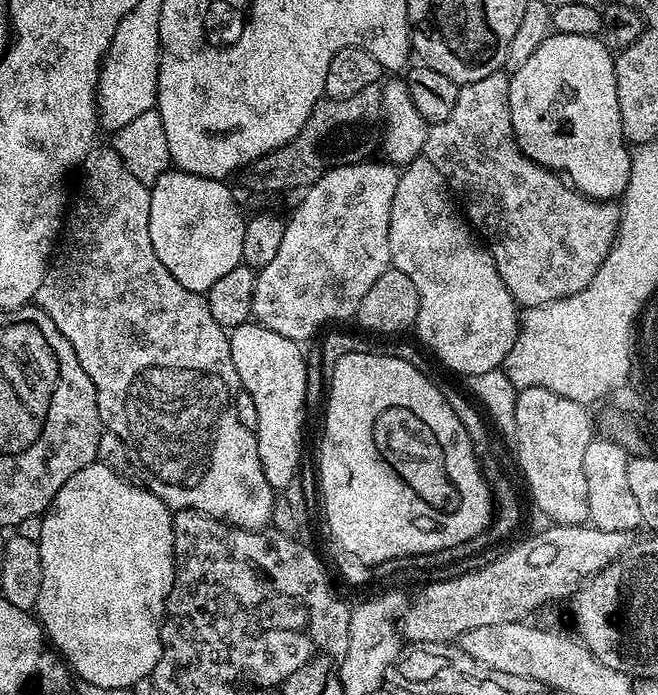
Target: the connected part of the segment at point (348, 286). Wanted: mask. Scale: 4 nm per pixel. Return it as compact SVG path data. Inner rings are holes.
M387 162L372 163L343 164L324 172L322 178L308 185L300 205L293 210L292 217L287 217L277 256L270 261L270 266L259 269L252 306L255 323L274 330L274 334L282 334L282 338L305 342L323 324L331 320L352 320L357 315L366 292L392 263L390 206L400 172Z

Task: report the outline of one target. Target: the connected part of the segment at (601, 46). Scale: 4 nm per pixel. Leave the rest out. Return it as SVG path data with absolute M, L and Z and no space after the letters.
M552 32L542 42L542 46L538 46L538 50L534 50L534 54L530 54L530 58L526 58L526 62L522 63L522 66L518 67L516 72L508 76L508 105L510 106L512 129L516 135L518 146L534 163L540 164L544 168L550 168L557 174L563 174L568 183L577 192L581 192L583 196L589 196L592 200L615 201L617 198L623 197L626 186L628 185L628 179L630 178L632 158L629 145L624 139L622 114L618 110L616 61L613 53L600 38L596 36L583 36L582 34L558 34L557 32Z

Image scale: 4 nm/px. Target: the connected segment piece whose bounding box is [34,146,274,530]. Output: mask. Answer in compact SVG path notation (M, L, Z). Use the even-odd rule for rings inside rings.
M101 146L93 147L87 158L85 158L82 167L79 169L78 177L80 176L80 185L76 188L76 201L74 201L73 204L71 201L70 207L67 209L66 223L62 228L62 243L59 245L55 255L51 257L48 270L42 278L42 286L38 286L38 290L34 297L35 307L41 308L54 322L54 326L58 326L58 330L62 330L62 334L70 342L70 346L74 346L74 354L78 354L78 362L82 362L82 370L86 370L90 382L94 382L101 425L103 425L107 431L118 434L118 438L122 438L132 447L132 453L136 455L136 460L139 462L141 468L144 469L149 477L153 476L153 478L156 479L153 484L150 484L151 491L155 492L165 504L176 510L193 508L196 512L214 517L215 520L222 520L225 524L233 524L235 528L250 528L253 530L267 529L272 519L272 497L274 495L274 489L270 486L270 482L266 482L266 474L262 474L262 462L258 458L258 442L256 441L255 431L246 426L242 426L242 422L238 418L236 395L240 393L242 389L240 386L240 379L238 378L238 370L234 370L234 358L230 354L230 342L228 341L229 333L222 326L218 326L218 322L214 322L214 314L210 314L210 306L208 305L207 299L199 292L186 290L186 286L182 286L182 282L178 282L178 278L174 278L174 274L170 274L170 270L166 270L166 266L162 266L162 258L158 258L158 254L154 254L154 242L150 242L149 185L138 182L138 178L134 178L134 174L130 174L130 170L122 162L122 158L117 154L115 148L111 146L105 146L105 148L100 147Z

